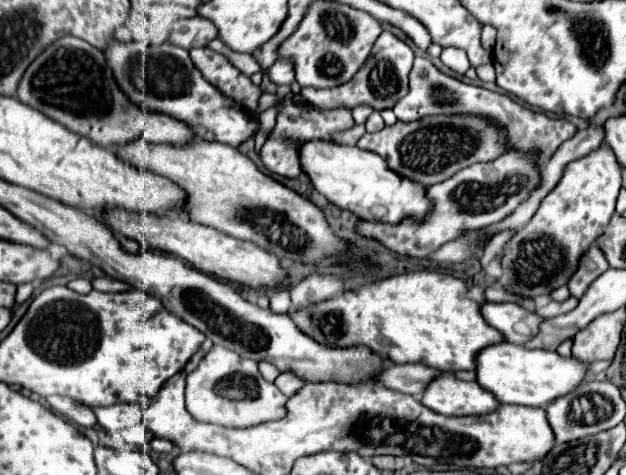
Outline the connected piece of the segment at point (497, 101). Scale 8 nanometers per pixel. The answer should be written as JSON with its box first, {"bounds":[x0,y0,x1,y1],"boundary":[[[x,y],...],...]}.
{"bounds":[392,56,576,166],"boundary":[[[422,56],[414,58],[414,66],[408,78],[410,78],[408,96],[404,96],[404,100],[400,100],[396,108],[392,108],[398,120],[414,120],[430,114],[468,114],[468,112],[488,114],[506,128],[514,150],[518,148],[536,150],[540,154],[538,158],[540,166],[546,164],[550,156],[556,152],[556,148],[576,132],[576,126],[566,118],[548,118],[544,112],[536,112],[536,110],[532,112],[530,108],[524,108],[522,104],[512,100],[508,94],[492,92],[482,86],[474,86],[474,84],[460,82],[456,78],[450,78],[442,74],[428,58],[422,58]]]}

